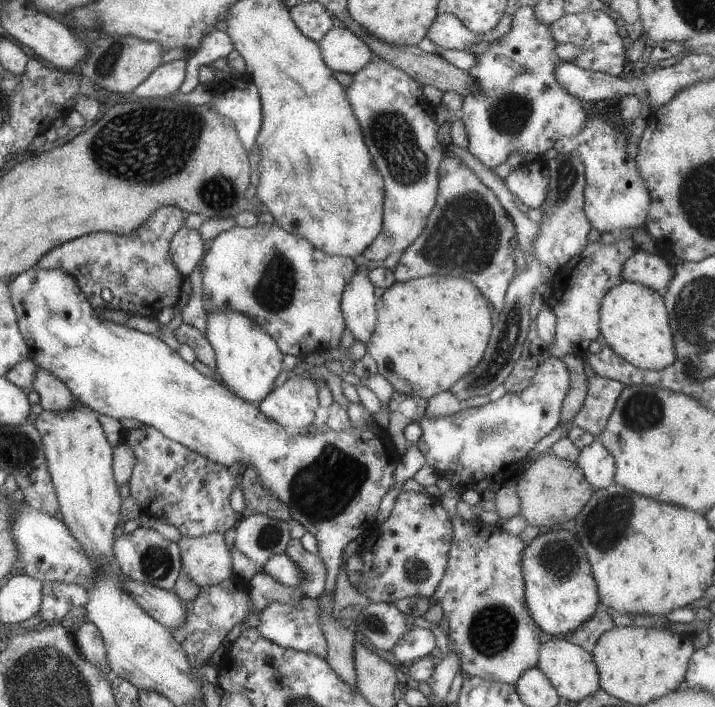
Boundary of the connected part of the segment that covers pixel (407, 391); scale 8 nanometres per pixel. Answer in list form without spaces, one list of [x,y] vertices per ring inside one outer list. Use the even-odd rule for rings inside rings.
[[[426,275],[417,279],[410,279],[406,282],[396,281],[390,288],[387,288],[382,296],[377,300],[376,312],[377,320],[374,332],[370,340],[367,342],[367,352],[372,355],[372,358],[378,364],[378,374],[384,376],[393,386],[395,392],[402,392],[402,394],[419,397],[420,399],[432,398],[435,394],[448,391],[459,378],[464,374],[468,374],[480,360],[482,360],[484,351],[488,346],[488,341],[491,337],[491,330],[493,329],[493,320],[490,318],[490,306],[488,299],[482,294],[482,291],[470,280],[462,277],[451,277],[442,275]]]

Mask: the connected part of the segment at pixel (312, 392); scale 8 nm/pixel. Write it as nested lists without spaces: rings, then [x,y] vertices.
[[[289,374],[282,386],[274,389],[258,404],[262,414],[286,430],[305,432],[314,424],[318,403],[316,382]]]

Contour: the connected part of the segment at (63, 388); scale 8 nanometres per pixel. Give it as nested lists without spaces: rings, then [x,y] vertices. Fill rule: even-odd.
[[[36,366],[36,376],[32,380],[32,389],[38,392],[39,404],[43,410],[68,412],[80,403],[62,380],[58,380],[56,376],[52,376],[50,372],[44,368],[38,368],[38,366]]]

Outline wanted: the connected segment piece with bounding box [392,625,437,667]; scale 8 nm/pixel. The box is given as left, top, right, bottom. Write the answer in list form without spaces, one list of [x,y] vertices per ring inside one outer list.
[[[412,626],[406,636],[392,648],[401,667],[410,660],[416,662],[417,658],[425,657],[430,653],[437,653],[434,633],[431,630]]]

